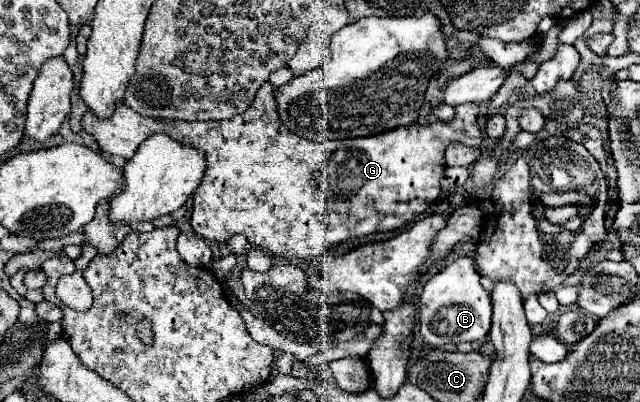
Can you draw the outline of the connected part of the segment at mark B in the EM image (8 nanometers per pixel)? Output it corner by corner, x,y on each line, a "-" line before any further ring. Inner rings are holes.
459,256
433,274
419,294
419,332
429,346
445,348
459,342
483,340
491,328
491,298
481,286
473,258

